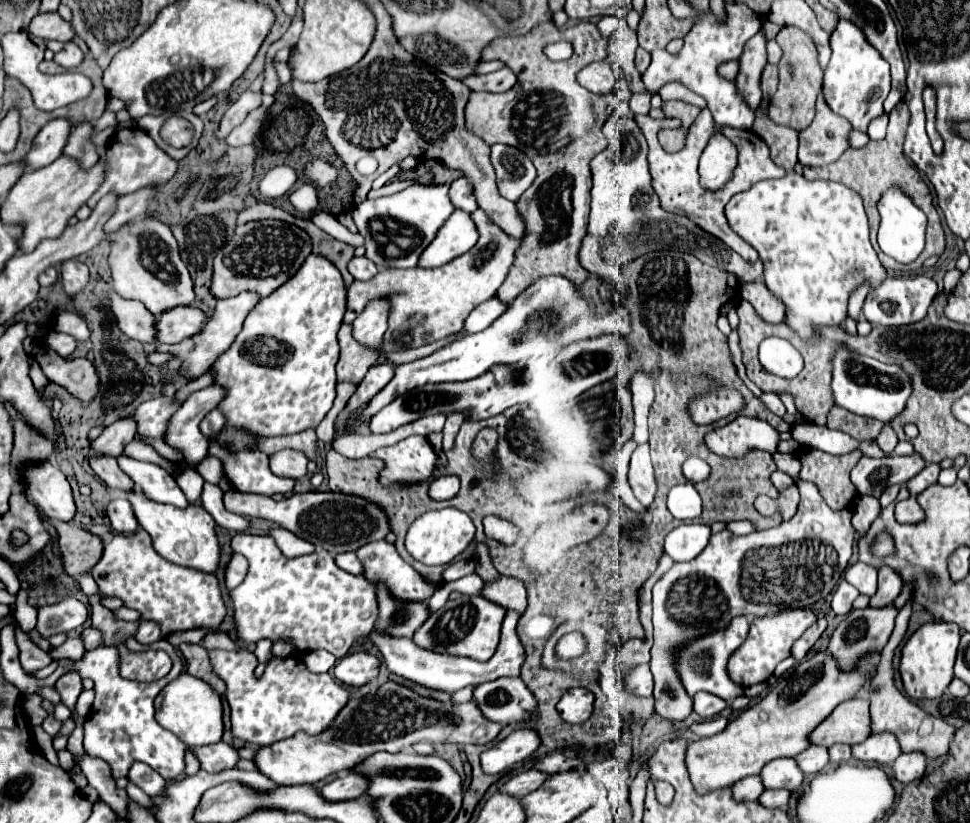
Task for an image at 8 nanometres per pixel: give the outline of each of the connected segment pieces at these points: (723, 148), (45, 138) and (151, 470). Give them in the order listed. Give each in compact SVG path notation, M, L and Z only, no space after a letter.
M718 135L716 139L710 139L708 147L704 149L700 157L700 183L706 191L718 191L724 189L724 185L734 177L734 169L738 165L738 153L734 145Z
M58 117L46 123L42 131L36 135L32 149L24 159L28 169L38 169L56 161L68 143L70 131L72 131L72 123L68 119Z
M126 455L118 457L118 465L136 483L136 487L140 491L144 491L152 501L168 503L168 505L174 505L180 509L190 505L184 493L180 491L180 487L176 485L174 477L168 471L164 471L162 467L158 467L154 463L130 459Z

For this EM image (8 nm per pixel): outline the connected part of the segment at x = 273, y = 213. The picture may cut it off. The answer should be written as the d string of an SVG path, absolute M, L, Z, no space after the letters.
M254 203L252 207L248 207L246 211L240 213L238 217L238 225L242 223L248 223L248 221L260 221L260 219L282 219L282 221L290 221L290 213L278 209L278 207L272 207L270 203Z

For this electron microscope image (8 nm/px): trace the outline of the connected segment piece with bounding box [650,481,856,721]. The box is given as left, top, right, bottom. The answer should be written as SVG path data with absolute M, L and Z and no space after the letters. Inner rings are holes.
M798 481L796 485L800 489L800 505L790 521L742 537L724 529L710 537L710 543L698 557L674 563L654 585L654 647L650 669L654 675L656 713L660 717L684 721L692 713L692 699L686 697L678 673L674 673L674 649L678 645L690 641L690 637L724 629L736 615L762 617L784 609L810 607L834 589L834 583L848 567L856 533L850 523L852 511L832 511L812 482ZM826 549L836 551L836 563L822 563Z

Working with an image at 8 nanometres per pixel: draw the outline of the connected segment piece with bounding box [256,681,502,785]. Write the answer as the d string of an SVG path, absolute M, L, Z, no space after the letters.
M386 681L374 695L350 699L326 731L318 735L298 731L290 739L258 749L256 767L278 785L312 785L330 775L352 771L378 751L400 753L420 741L428 741L432 745L452 743L458 747L468 743L486 745L496 739L500 729L502 727L498 723L492 723L482 715L474 699L460 705L454 705L452 701L442 703L422 697L406 685Z

